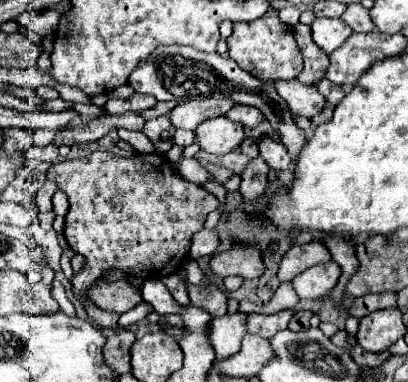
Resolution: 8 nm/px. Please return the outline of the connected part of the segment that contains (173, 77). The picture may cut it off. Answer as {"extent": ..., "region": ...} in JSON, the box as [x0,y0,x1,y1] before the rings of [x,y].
{"extent":[128,47,306,163],"region":[[[158,47],[146,63],[142,63],[136,71],[132,71],[128,83],[138,93],[154,95],[158,101],[184,101],[184,99],[232,99],[236,105],[254,105],[258,107],[264,117],[270,121],[272,129],[280,135],[280,141],[288,149],[292,163],[298,161],[302,147],[306,145],[304,131],[296,125],[294,113],[286,107],[284,99],[276,93],[274,83],[264,83],[244,69],[238,67],[236,61],[230,57],[222,57],[218,53],[202,53],[194,47]]]}

